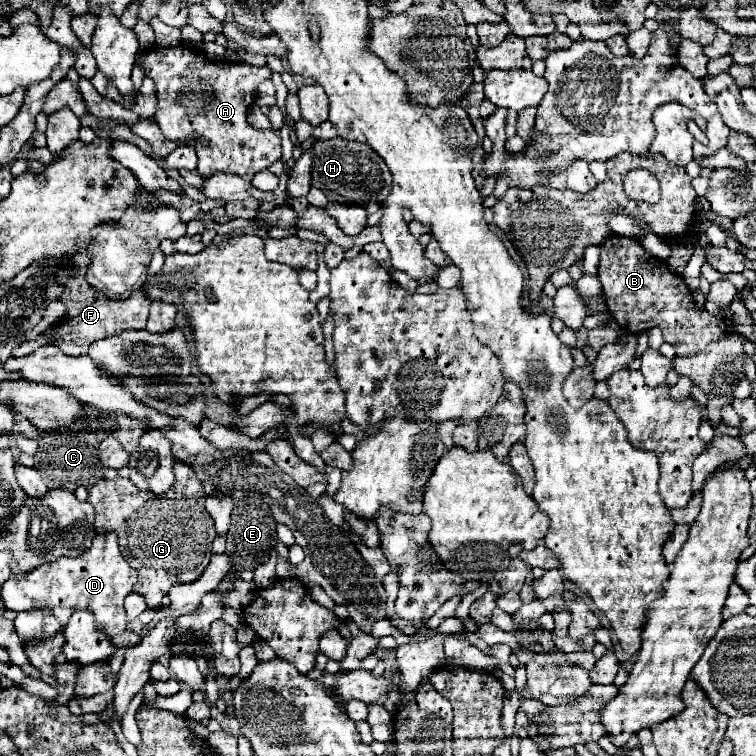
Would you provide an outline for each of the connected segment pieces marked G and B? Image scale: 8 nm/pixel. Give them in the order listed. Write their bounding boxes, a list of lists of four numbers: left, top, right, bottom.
[[88,461,216,609],[598,235,726,357]]

